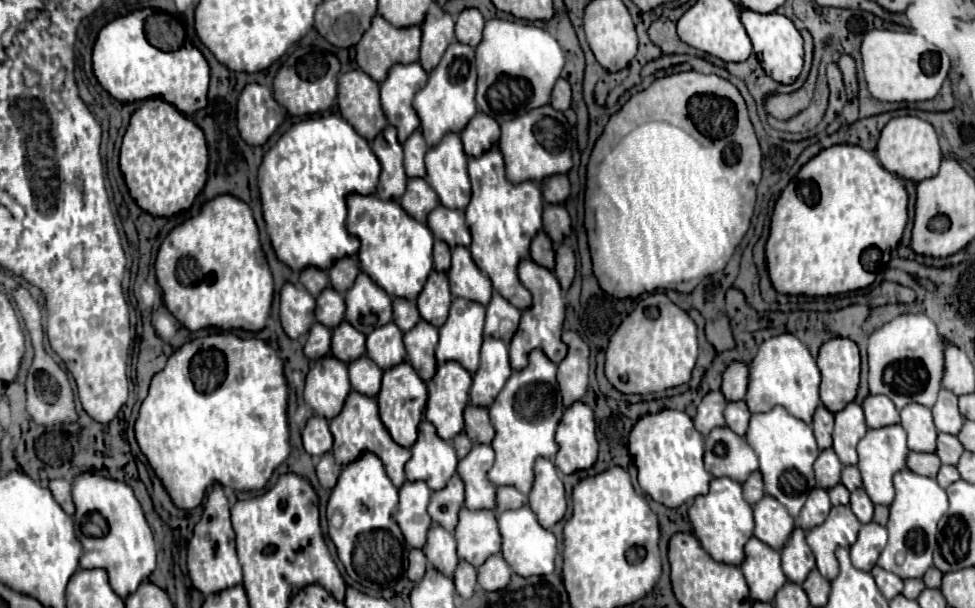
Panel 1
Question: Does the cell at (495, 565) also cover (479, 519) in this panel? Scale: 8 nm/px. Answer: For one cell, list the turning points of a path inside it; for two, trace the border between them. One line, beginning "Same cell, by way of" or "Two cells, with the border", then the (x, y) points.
Two cells, with the border (477, 569), (490, 556), (501, 553)

